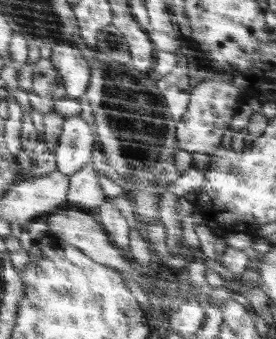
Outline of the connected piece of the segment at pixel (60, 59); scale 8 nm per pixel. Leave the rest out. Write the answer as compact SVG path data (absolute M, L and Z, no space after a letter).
M64 40L53 48L51 59L64 76L70 98L80 99L84 93L88 94L93 68L81 47Z

